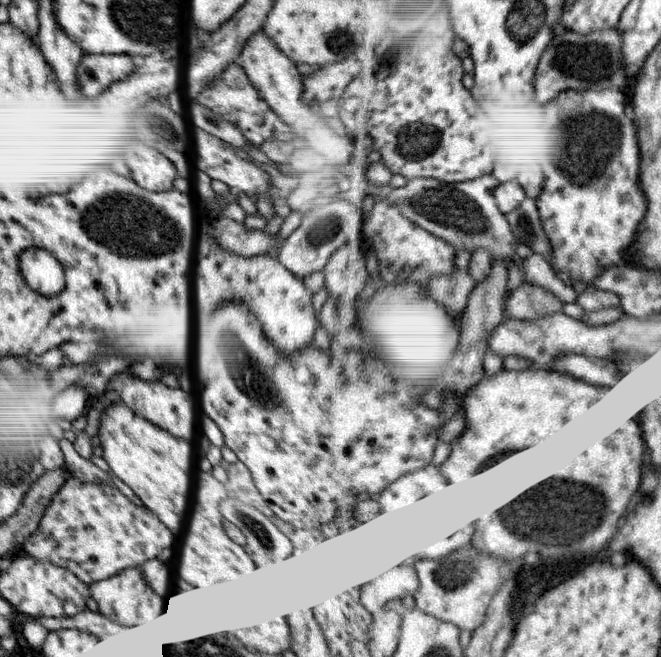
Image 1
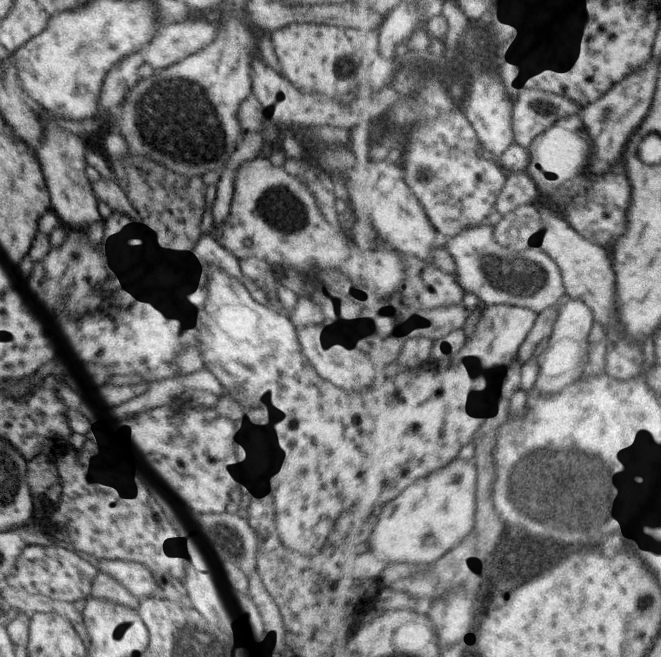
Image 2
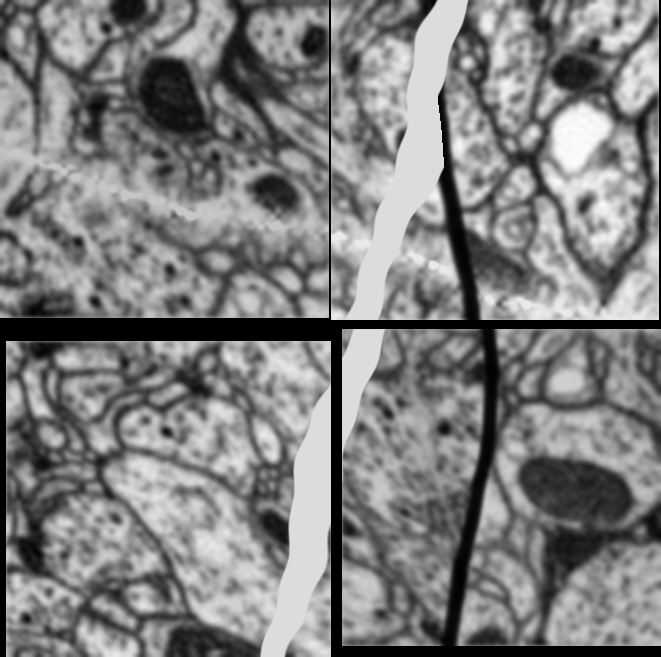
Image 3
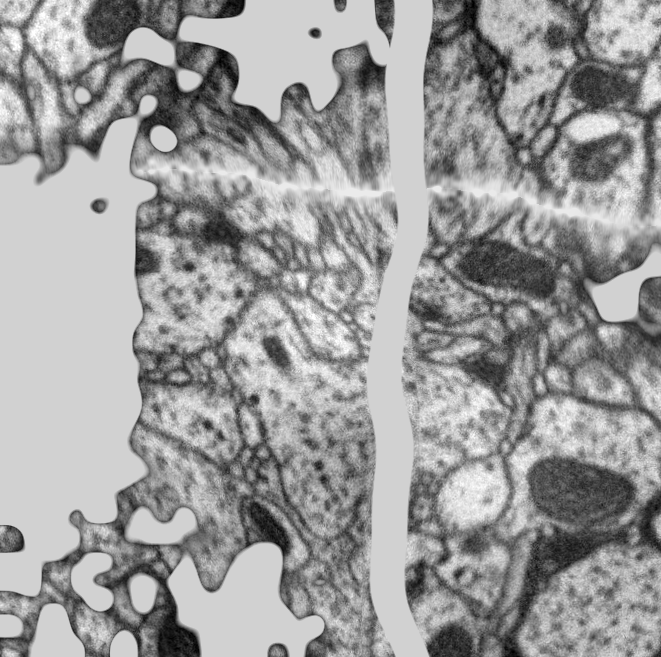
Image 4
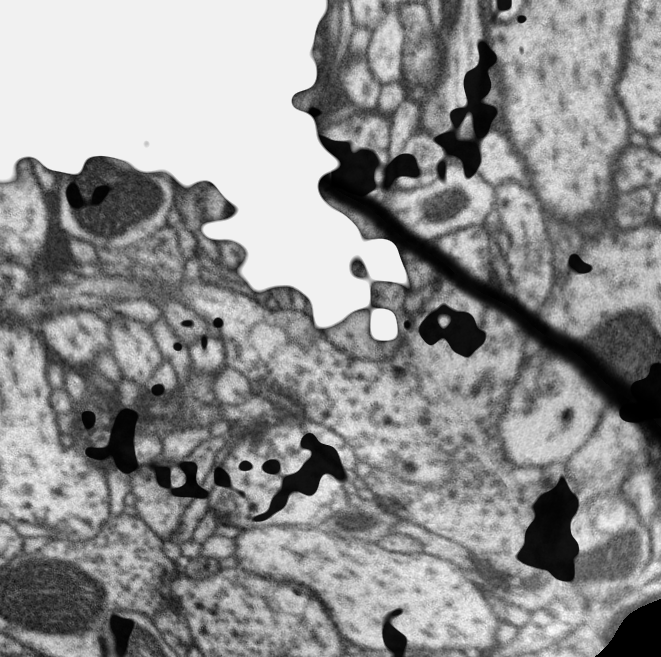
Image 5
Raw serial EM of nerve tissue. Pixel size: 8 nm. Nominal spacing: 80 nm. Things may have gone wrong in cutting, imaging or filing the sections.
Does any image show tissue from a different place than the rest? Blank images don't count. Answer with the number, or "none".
none

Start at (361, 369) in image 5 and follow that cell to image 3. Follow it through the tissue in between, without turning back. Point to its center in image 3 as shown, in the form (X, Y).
(397, 443)

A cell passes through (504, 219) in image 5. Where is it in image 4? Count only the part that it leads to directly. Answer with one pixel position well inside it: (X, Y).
(600, 383)

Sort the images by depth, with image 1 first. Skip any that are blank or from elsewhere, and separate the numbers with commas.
1, 4, 3, 2, 5

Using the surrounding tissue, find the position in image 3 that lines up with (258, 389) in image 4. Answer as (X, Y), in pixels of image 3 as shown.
(269, 405)

